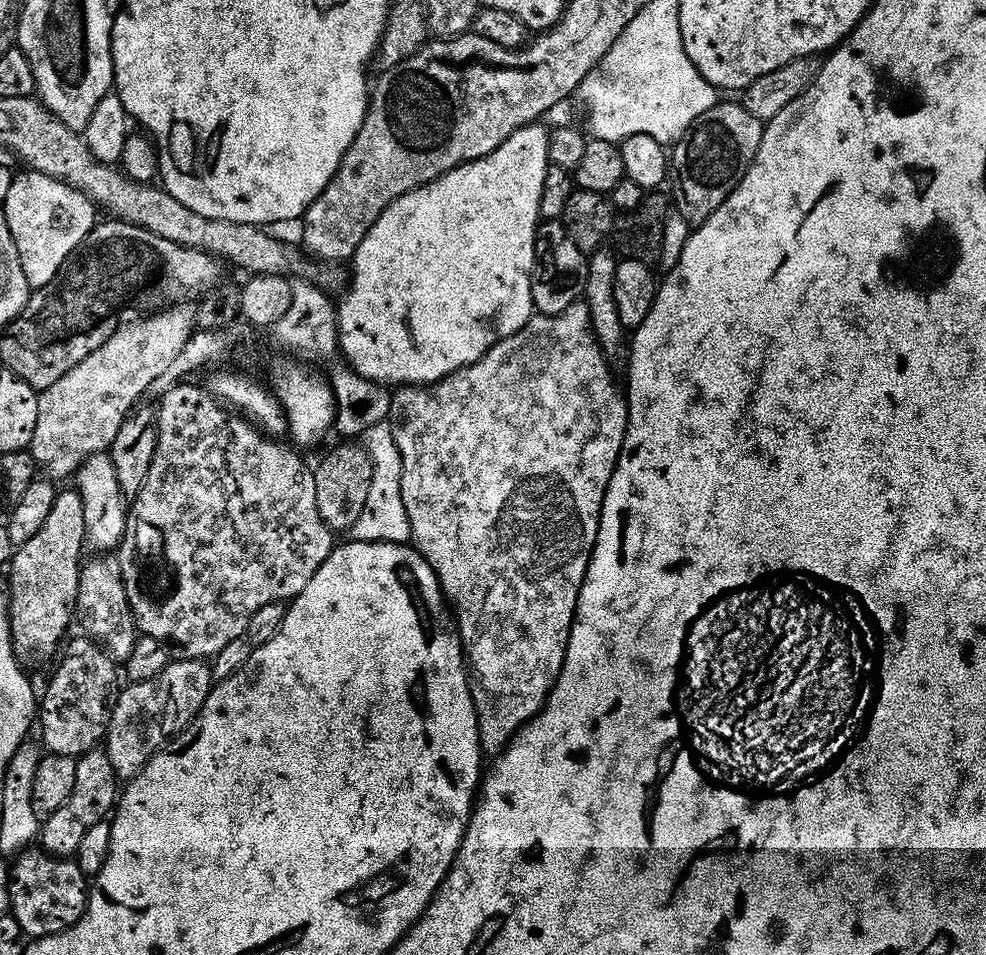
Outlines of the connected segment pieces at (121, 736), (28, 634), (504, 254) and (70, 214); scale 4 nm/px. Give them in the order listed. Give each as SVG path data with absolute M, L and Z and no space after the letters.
M195 658L177 659L168 665L158 678L150 682L129 683L116 698L116 709L112 712L112 721L106 737L106 751L111 758L117 775L125 780L134 780L140 775L145 766L163 751L172 738L177 739L187 729L193 720L204 710L204 703L208 700L214 687L214 677L211 667L205 661Z
M64 490L59 493L49 518L37 536L30 538L24 547L13 555L10 561L10 599L12 641L17 657L29 656L30 659L36 660L39 656L52 656L56 651L61 651L65 643L64 635L78 616L80 574L87 539L83 500L78 491Z
M539 123L528 128L520 128L494 154L472 164L463 164L460 168L446 173L443 178L436 180L426 188L415 188L405 196L397 198L392 205L380 215L380 221L366 234L362 246L357 250L354 263L350 268L350 288L352 293L338 304L339 315L339 347L342 356L354 371L368 380L383 386L431 386L440 383L448 376L471 367L483 360L484 355L494 346L498 346L506 338L518 334L534 317L532 307L532 285L534 269L537 267L536 230L542 221L540 207L542 206L542 190L546 186L548 163L549 129Z
M24 170L9 186L2 210L18 246L22 270L26 270L28 284L33 290L47 289L47 284L55 285L56 275L65 271L66 265L85 247L92 231L98 227L98 208L89 196L69 184L31 170Z

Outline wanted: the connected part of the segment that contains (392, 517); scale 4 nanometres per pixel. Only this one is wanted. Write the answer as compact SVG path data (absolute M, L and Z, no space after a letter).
M391 423L374 426L362 437L362 447L372 459L370 494L366 497L366 510L362 518L350 529L350 536L357 544L408 544L412 538L406 502L402 502L402 454L394 442Z

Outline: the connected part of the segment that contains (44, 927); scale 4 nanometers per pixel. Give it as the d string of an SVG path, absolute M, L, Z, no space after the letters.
M45 850L34 851L24 852L11 869L10 912L22 926L25 937L57 936L73 928L88 911L90 880L71 859L51 856Z

